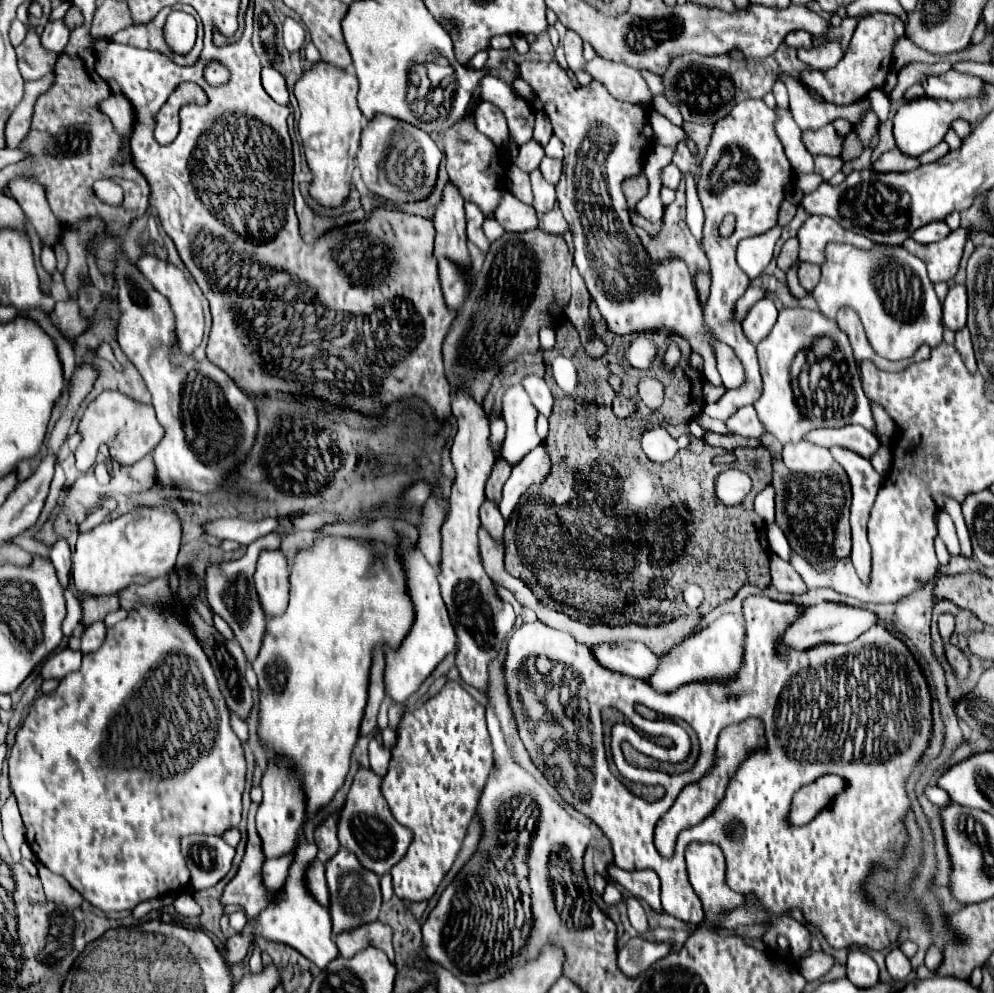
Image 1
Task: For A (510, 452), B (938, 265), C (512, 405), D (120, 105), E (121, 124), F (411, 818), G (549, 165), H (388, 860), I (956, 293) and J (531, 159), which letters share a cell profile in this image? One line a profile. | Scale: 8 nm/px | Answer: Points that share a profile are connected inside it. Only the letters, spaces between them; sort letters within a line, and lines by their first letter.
A C
B
D E
F
G
H
I
J

